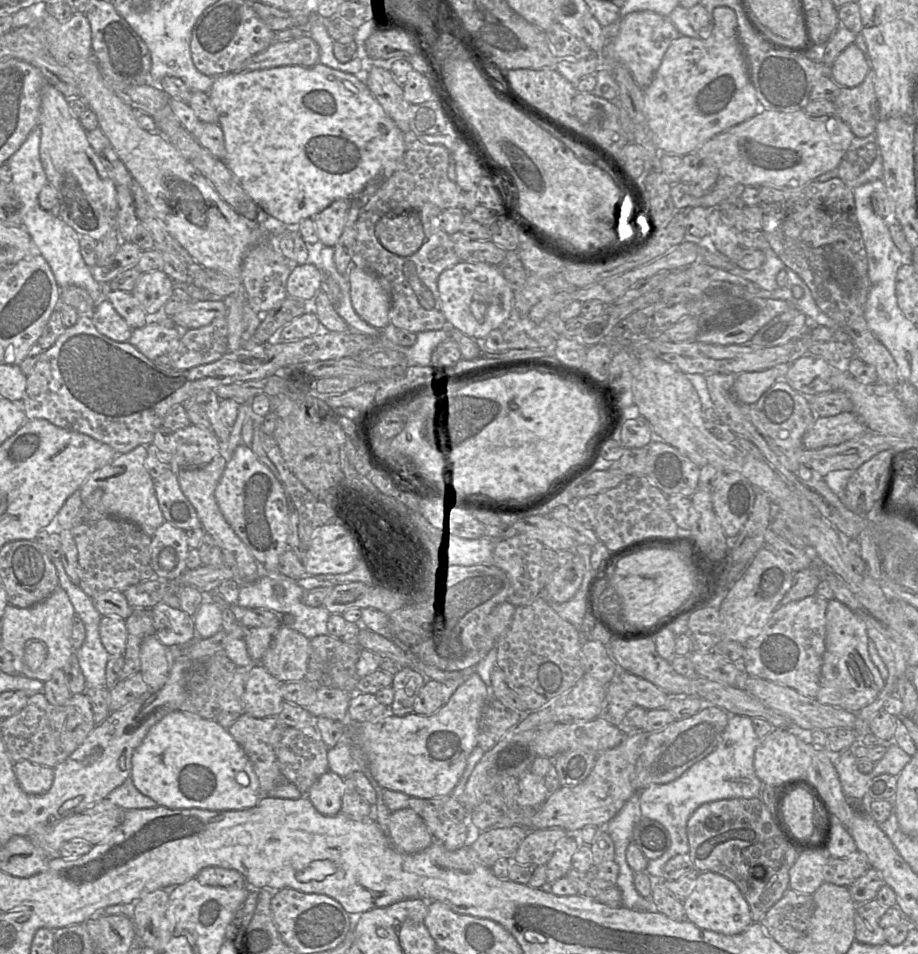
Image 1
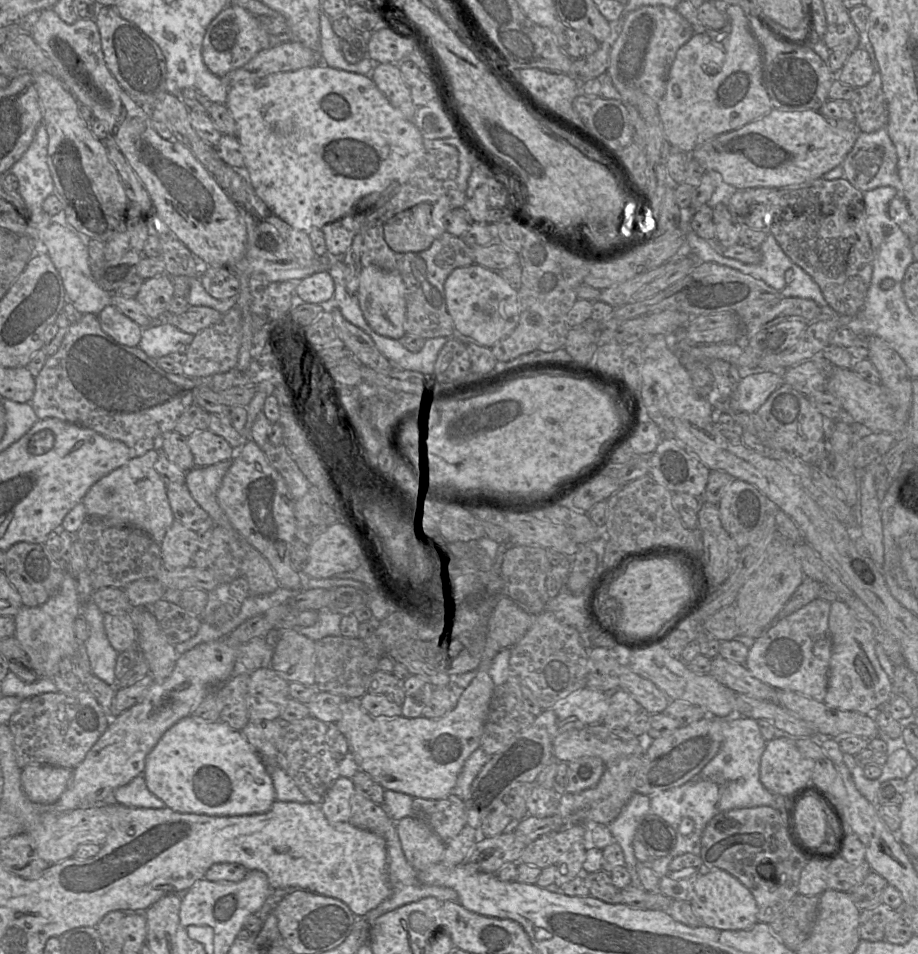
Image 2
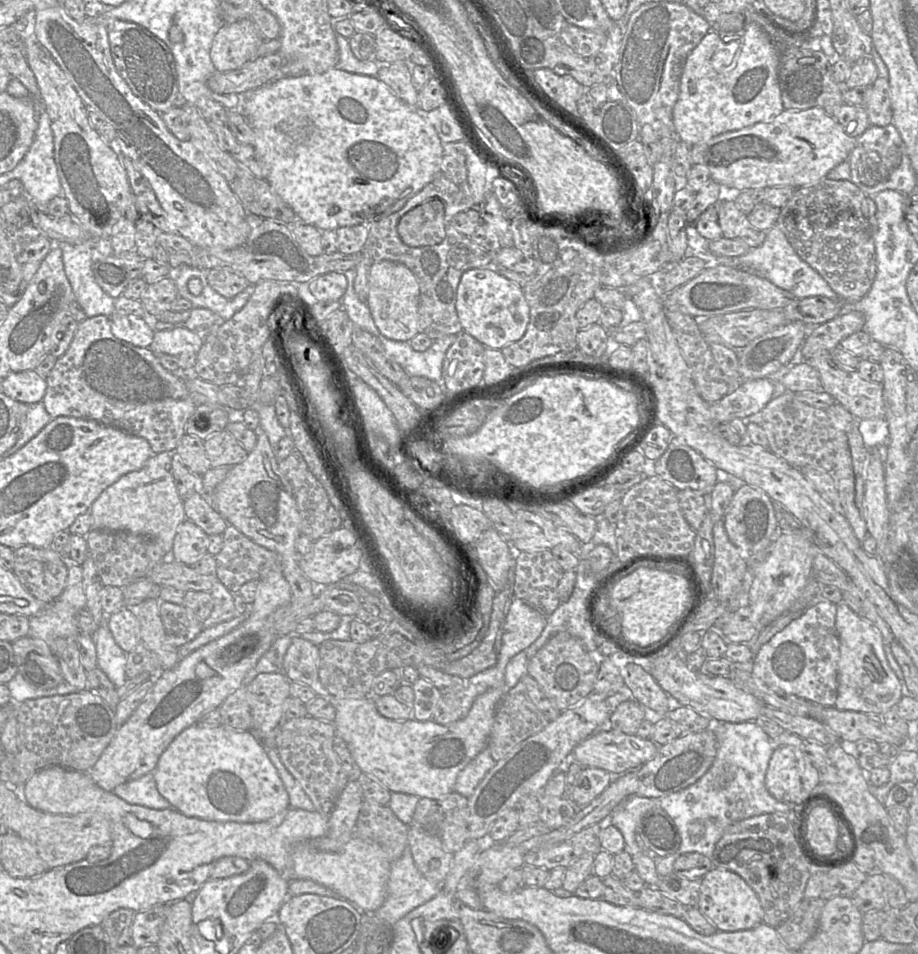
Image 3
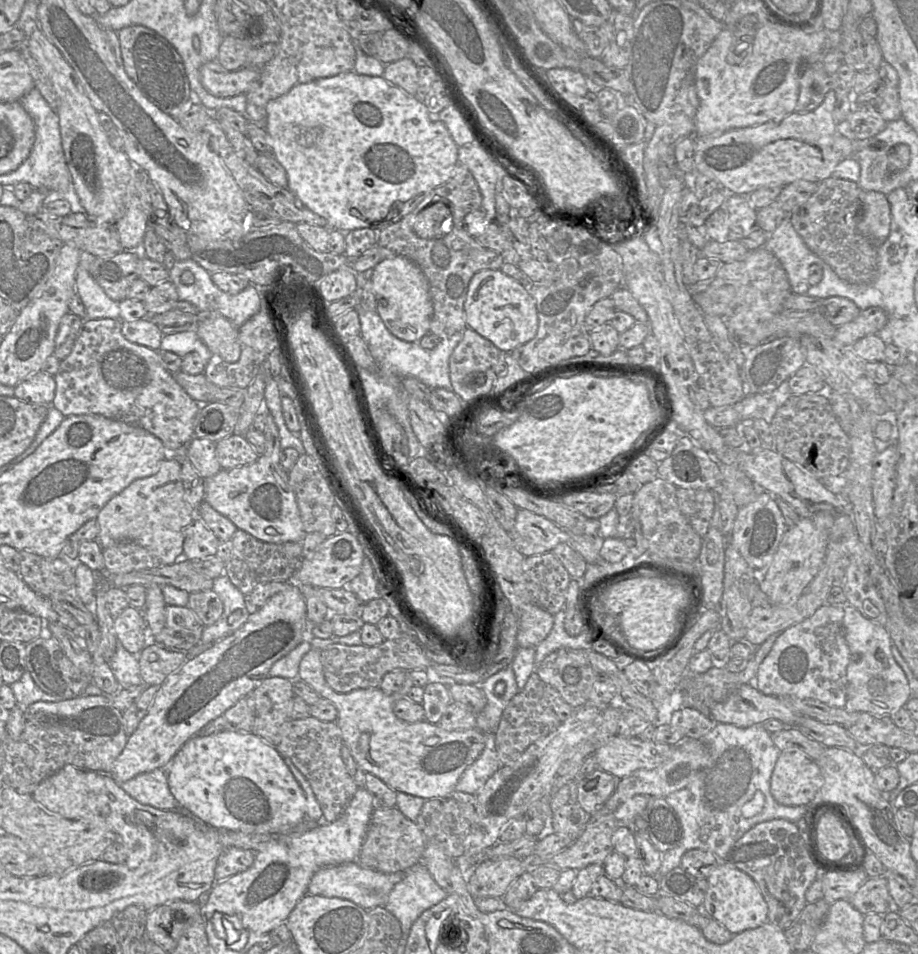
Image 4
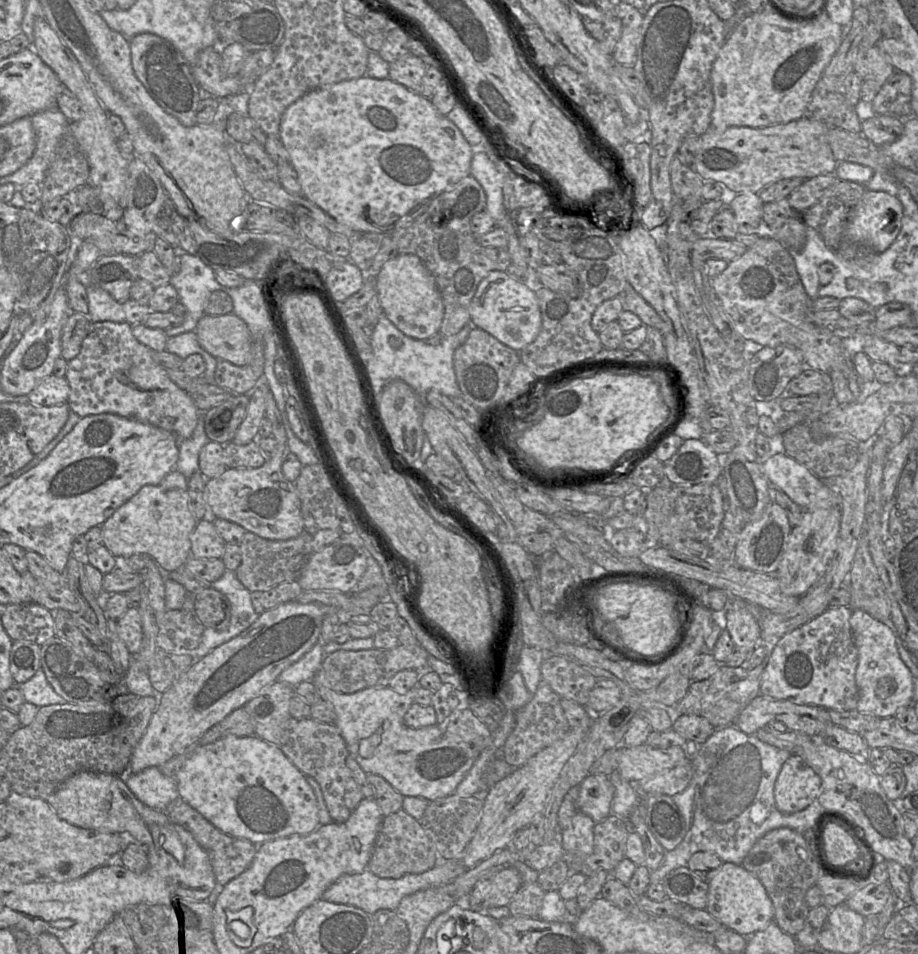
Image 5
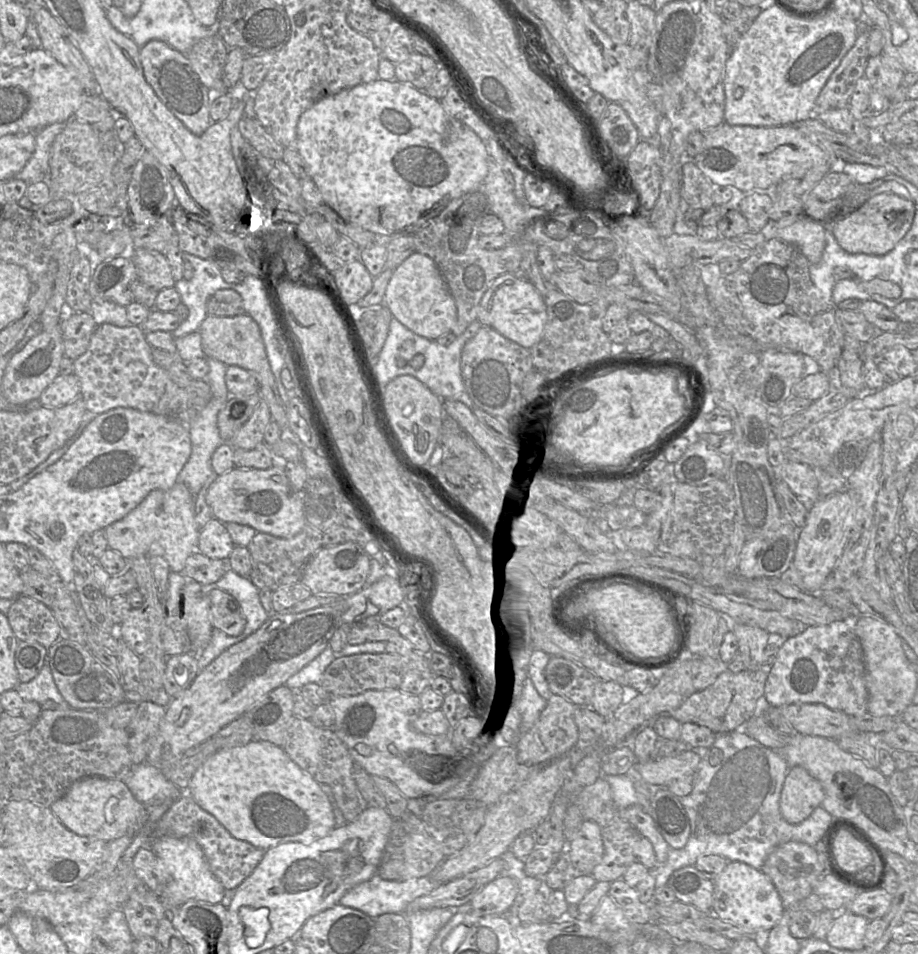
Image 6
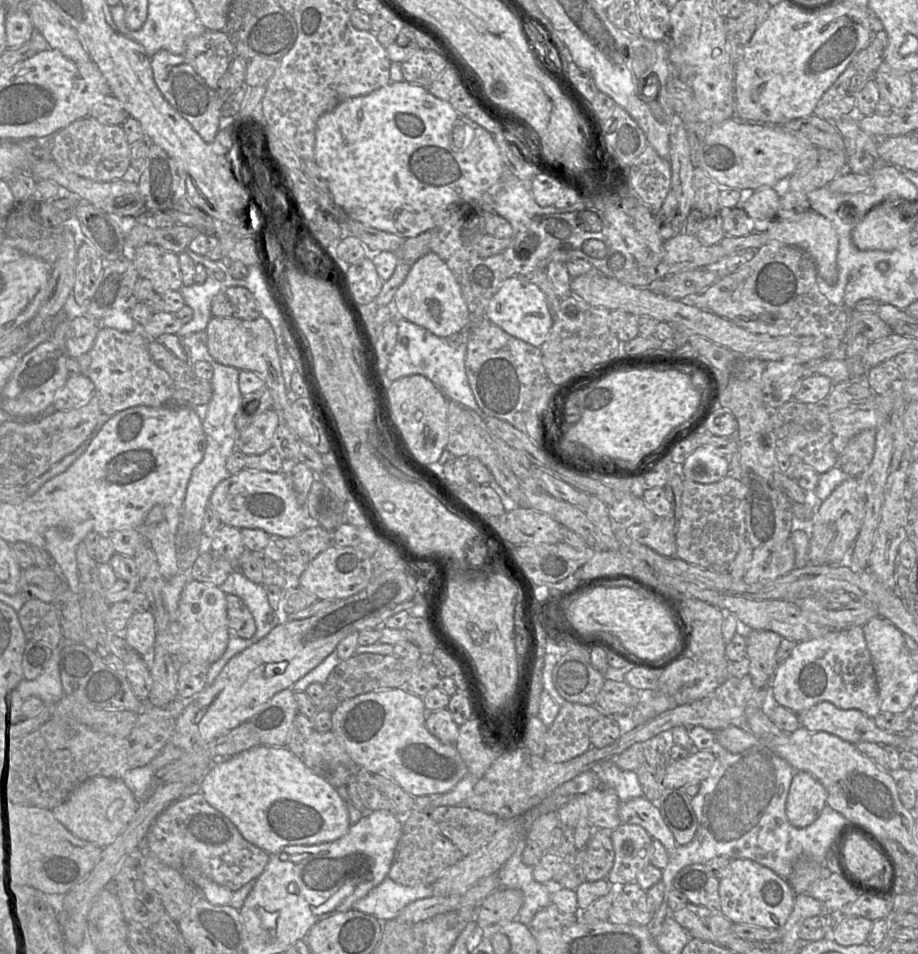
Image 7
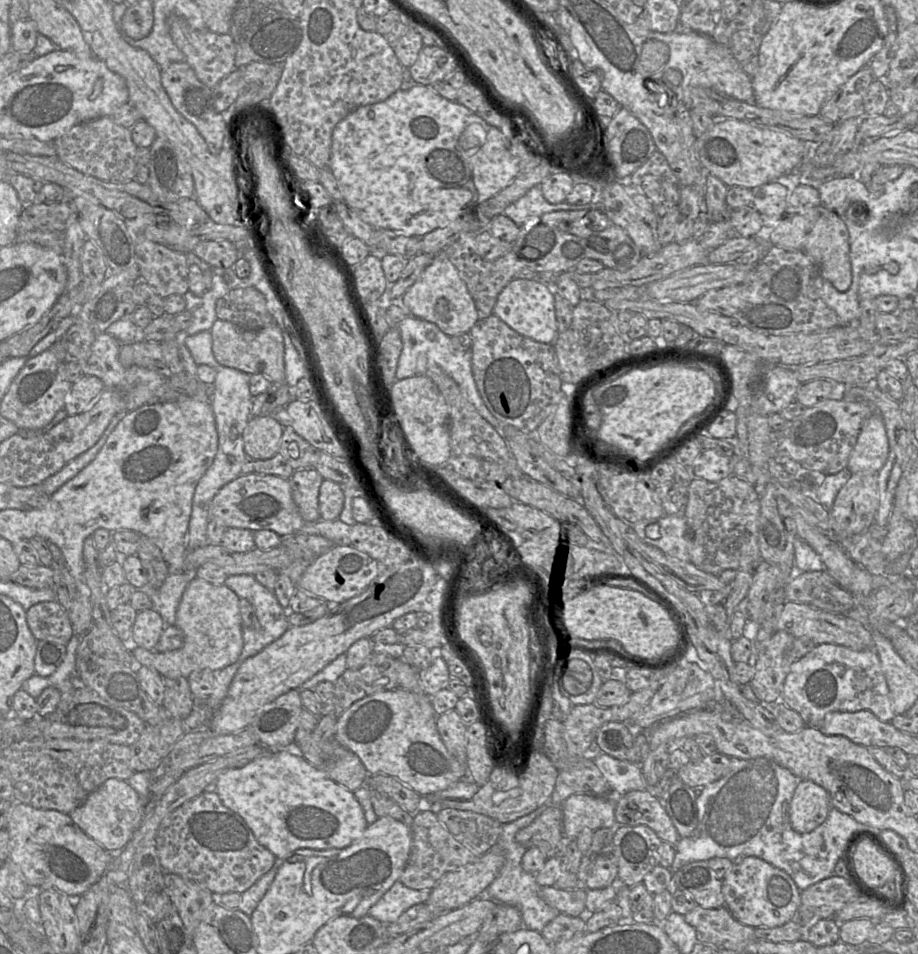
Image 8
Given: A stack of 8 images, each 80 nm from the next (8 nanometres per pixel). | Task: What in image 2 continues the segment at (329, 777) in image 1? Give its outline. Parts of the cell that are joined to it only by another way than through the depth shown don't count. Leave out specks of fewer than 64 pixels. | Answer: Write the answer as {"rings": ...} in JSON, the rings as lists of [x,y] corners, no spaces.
{"rings":[[[339,777],[327,791],[320,806],[331,823],[348,822],[350,817],[350,798],[355,790],[352,779]]]}

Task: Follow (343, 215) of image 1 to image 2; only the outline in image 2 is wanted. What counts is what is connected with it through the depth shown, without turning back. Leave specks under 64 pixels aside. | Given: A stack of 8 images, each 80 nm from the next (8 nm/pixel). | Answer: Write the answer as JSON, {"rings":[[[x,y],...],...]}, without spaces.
{"rings":[[[364,213],[346,215],[345,217],[324,225],[321,231],[324,235],[327,252],[330,256],[344,255],[352,244],[364,219]]]}

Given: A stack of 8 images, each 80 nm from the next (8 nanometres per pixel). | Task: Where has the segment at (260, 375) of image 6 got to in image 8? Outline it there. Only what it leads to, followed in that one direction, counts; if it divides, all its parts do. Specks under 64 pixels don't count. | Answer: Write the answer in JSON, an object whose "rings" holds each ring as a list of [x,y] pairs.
{"rings":[[[217,319],[210,329],[212,351],[223,366],[247,374],[262,374],[273,384],[285,384],[284,340],[276,324],[259,330],[243,329],[231,322]]]}

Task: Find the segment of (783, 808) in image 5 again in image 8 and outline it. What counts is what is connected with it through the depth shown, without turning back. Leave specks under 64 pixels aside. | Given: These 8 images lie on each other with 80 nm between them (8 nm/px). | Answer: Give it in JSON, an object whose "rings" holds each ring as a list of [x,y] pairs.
{"rings":[[[800,780],[788,809],[791,827],[798,833],[809,833],[825,821],[830,808],[825,789],[813,781]]]}

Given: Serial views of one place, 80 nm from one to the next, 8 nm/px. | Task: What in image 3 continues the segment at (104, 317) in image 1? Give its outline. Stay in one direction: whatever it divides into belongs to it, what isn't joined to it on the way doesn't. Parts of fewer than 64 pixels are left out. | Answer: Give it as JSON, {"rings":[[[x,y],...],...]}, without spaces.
{"rings":[[[115,312],[110,316],[111,332],[119,340],[136,347],[149,348],[155,331],[143,318]]]}

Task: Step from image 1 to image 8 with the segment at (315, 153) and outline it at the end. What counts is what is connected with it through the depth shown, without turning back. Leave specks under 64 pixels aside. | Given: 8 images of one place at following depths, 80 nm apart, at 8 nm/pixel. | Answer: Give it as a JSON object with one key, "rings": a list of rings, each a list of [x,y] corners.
{"rings":[[[415,85],[407,90],[396,91],[382,102],[361,106],[340,121],[332,133],[328,169],[341,187],[344,203],[364,222],[375,229],[390,229],[405,236],[423,237],[437,228],[446,227],[462,215],[472,212],[479,204],[506,188],[519,174],[519,160],[511,154],[509,142],[499,129],[487,124],[463,105],[443,98],[432,86]]]}

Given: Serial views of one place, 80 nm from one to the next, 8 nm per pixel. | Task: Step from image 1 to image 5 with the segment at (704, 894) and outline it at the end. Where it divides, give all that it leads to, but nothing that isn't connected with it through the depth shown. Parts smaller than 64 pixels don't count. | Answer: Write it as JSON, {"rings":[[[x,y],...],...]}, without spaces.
{"rings":[[[723,862],[717,874],[708,882],[706,910],[723,926],[745,937],[765,930],[774,919],[774,907],[762,882],[741,864]]]}

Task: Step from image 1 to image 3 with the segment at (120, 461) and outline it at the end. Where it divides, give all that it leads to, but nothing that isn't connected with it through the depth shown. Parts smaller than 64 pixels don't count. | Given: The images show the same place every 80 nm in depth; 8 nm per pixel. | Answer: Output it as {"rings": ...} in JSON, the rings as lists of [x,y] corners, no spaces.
{"rings":[[[173,453],[154,454],[140,470],[122,476],[107,487],[91,505],[89,512],[94,529],[125,531],[155,540],[169,560],[177,527],[186,520],[183,500],[180,498],[171,472]]]}

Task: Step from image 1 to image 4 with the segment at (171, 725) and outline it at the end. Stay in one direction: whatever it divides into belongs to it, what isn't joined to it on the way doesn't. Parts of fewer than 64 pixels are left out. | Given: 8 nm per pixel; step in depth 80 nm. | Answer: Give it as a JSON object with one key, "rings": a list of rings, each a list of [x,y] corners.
{"rings":[[[223,730],[191,737],[168,764],[169,789],[180,808],[212,827],[245,833],[279,835],[306,819],[304,791],[277,748],[251,732]]]}

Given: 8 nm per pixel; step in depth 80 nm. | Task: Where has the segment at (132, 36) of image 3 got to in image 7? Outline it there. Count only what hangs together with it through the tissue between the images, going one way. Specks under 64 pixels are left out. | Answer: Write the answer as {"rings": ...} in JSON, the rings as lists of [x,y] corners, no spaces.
{"rings":[[[159,50],[151,56],[154,81],[167,102],[184,118],[206,142],[214,141],[221,129],[220,108],[223,101],[197,74],[184,55]]]}

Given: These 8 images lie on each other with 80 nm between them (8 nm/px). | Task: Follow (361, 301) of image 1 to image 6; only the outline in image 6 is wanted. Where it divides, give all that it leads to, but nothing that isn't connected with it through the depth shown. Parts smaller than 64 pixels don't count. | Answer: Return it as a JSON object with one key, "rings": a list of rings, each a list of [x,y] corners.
{"rings":[[[417,252],[394,269],[383,303],[393,318],[415,334],[430,340],[451,332],[457,320],[455,301],[438,267],[431,258]]]}

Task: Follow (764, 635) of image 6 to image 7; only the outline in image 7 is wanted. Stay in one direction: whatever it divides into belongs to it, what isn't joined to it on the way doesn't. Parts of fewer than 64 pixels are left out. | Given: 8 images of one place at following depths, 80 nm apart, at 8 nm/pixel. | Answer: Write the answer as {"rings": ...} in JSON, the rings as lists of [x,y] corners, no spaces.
{"rings":[[[754,630],[745,638],[746,656],[750,660],[749,674],[755,689],[770,686],[778,666],[776,652],[782,638],[775,632],[765,630]]]}

